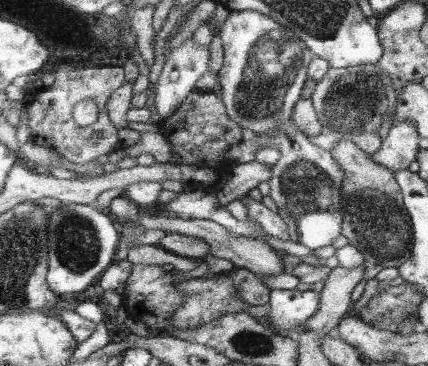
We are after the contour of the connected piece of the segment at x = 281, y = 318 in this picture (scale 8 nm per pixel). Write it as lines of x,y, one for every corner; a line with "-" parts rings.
306,287
295,289
270,290
267,320
279,329
291,329
299,323
305,323
319,309
317,291

